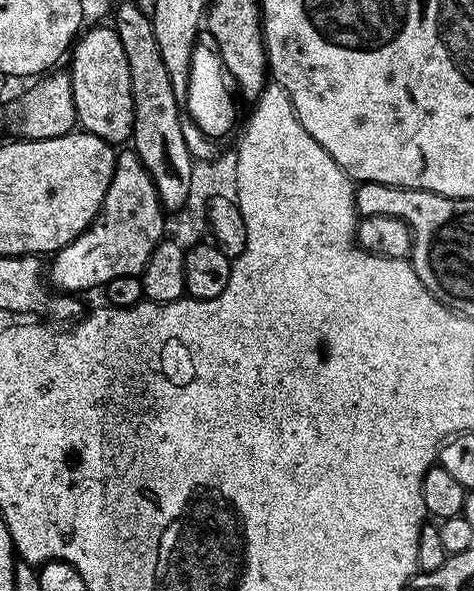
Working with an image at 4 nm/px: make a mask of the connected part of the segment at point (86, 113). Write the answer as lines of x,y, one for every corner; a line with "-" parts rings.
109,25
87,31
74,42
68,60
70,63
67,63
75,97
77,123
80,130
89,131
95,137
103,137
103,141
114,145
128,144
133,137
135,109
131,93
131,69
127,69
123,41
119,41
119,33

